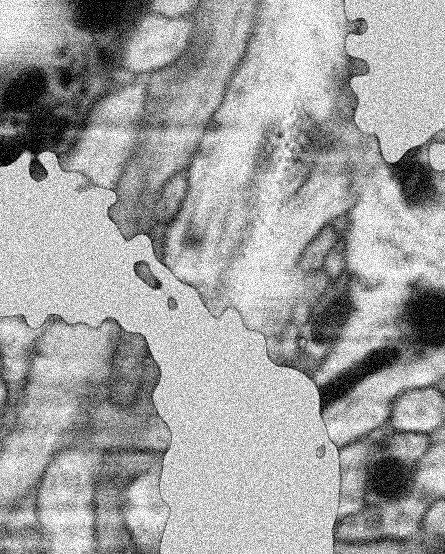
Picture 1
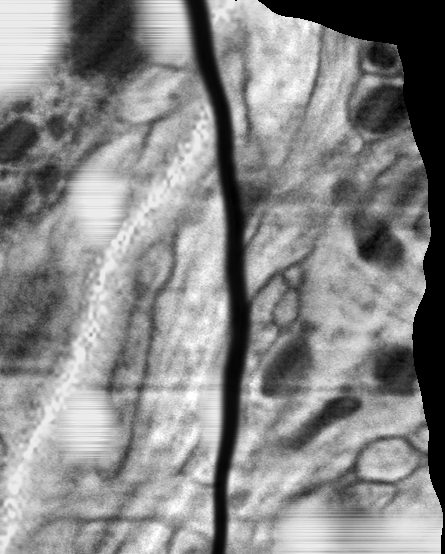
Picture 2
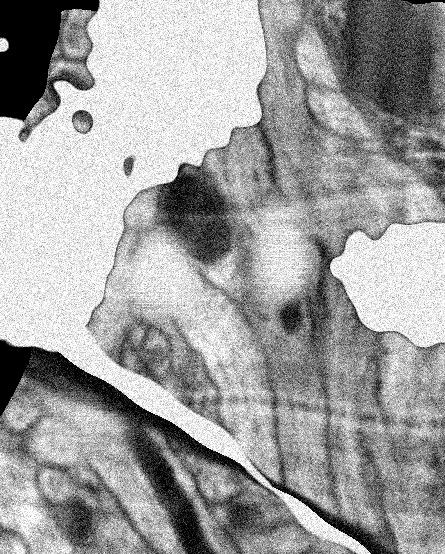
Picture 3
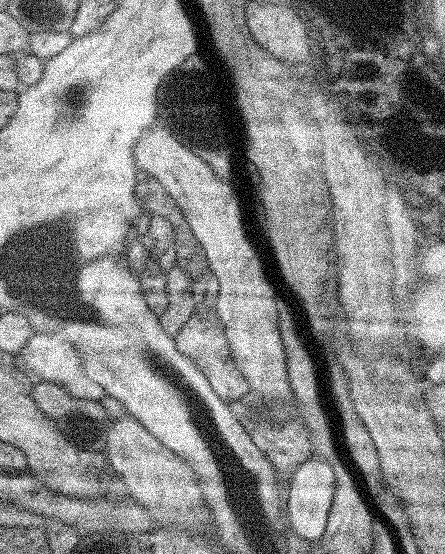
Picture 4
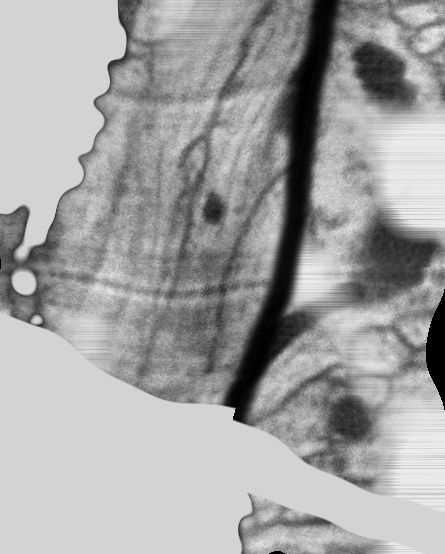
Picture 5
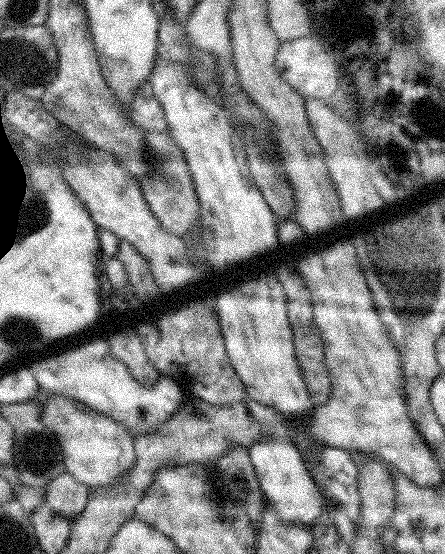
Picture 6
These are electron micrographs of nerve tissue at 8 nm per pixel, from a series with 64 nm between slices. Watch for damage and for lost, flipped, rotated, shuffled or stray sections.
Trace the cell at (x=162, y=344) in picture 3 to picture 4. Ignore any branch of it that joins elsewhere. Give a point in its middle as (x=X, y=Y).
(x=165, y=253)

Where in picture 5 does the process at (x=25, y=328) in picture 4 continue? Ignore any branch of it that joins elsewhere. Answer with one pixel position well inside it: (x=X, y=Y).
(x=418, y=330)

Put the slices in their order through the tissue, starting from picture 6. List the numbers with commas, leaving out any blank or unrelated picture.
6, 2, 1, 5, 3, 4

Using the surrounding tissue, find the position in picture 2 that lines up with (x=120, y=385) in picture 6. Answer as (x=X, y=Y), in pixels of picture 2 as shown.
(x=266, y=470)

